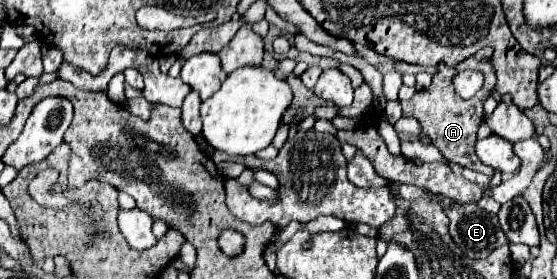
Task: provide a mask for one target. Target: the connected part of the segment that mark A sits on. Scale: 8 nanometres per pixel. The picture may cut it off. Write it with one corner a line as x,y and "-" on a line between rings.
485,47
477,55
465,59
461,65
453,67
455,71
463,71
463,69
483,71
485,83
471,99
465,101
451,89
451,67
441,65
441,67
437,67
437,75
433,77
431,87
417,91
409,101
401,101
403,115
415,117
419,121
421,131
431,139
431,145
435,145
449,163
457,163
461,167
487,173
491,177
494,175
494,169
479,161
475,151
473,151
473,143
477,141
477,129
479,129
479,123
483,121
483,103
495,87
495,71
493,71
493,65
491,65
492,54
493,49

